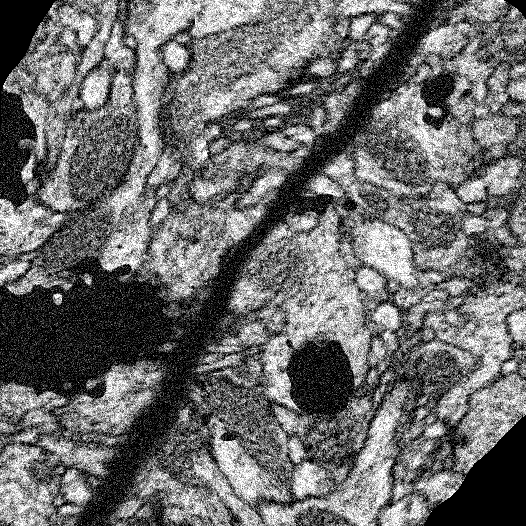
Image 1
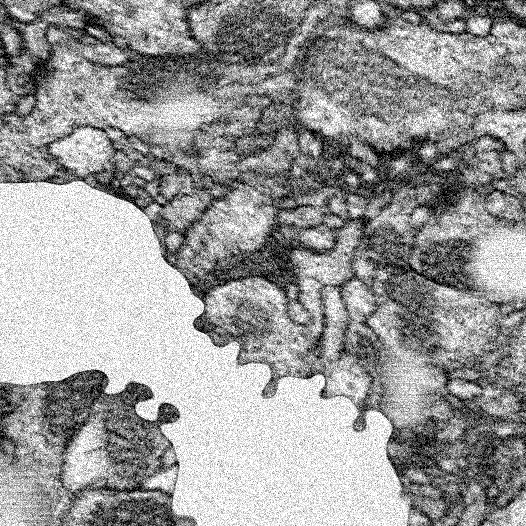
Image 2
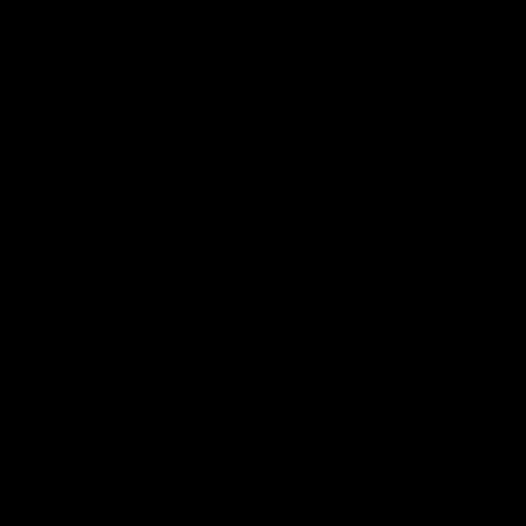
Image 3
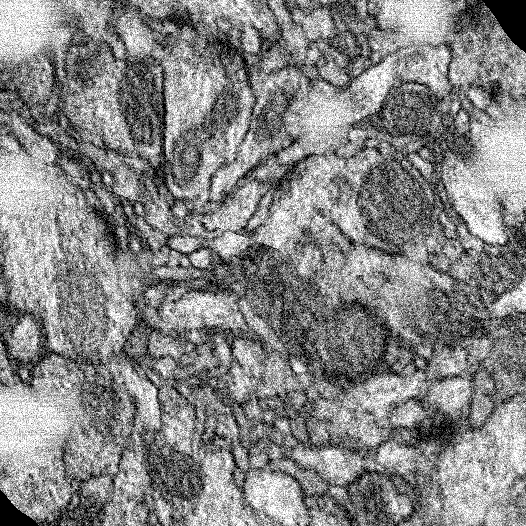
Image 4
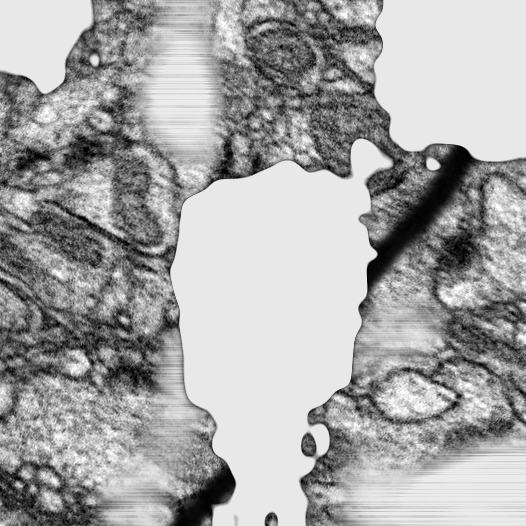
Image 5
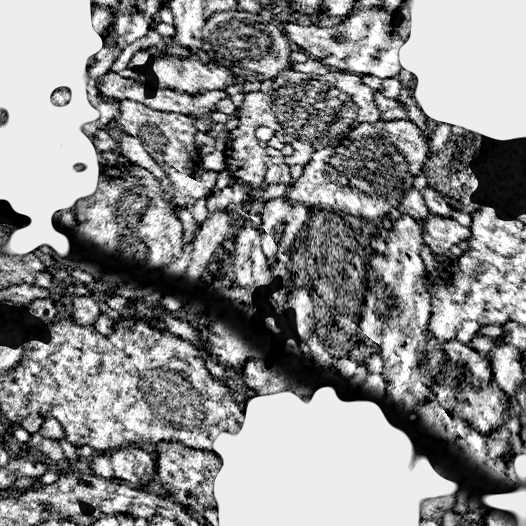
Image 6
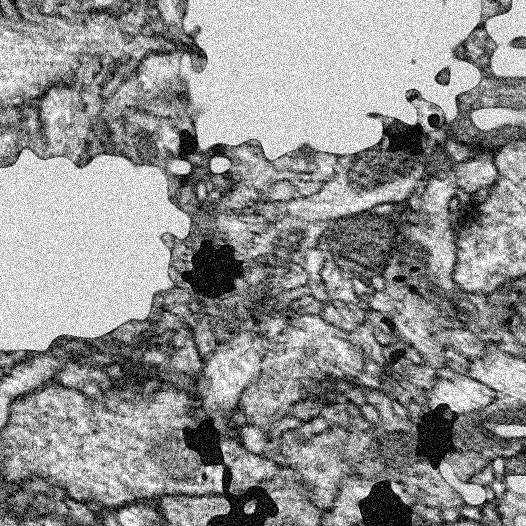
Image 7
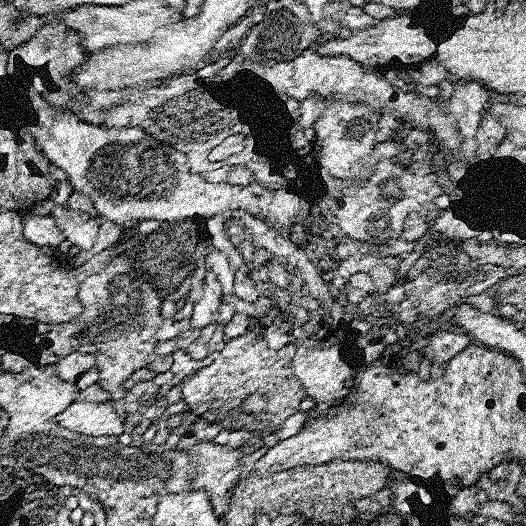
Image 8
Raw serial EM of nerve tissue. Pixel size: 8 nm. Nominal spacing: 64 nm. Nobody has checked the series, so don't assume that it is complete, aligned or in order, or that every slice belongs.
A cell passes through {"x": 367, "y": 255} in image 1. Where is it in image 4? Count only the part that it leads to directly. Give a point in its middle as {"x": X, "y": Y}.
{"x": 360, "y": 101}

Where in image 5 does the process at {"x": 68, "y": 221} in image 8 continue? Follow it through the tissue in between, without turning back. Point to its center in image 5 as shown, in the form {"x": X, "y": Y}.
{"x": 400, "y": 281}

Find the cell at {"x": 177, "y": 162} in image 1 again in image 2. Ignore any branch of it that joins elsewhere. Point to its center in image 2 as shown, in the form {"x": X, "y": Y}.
{"x": 286, "y": 83}

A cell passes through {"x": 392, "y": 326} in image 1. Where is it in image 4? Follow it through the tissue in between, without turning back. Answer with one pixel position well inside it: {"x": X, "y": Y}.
{"x": 357, "y": 136}

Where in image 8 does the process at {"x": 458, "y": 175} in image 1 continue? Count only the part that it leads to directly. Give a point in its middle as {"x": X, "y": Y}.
{"x": 372, "y": 215}

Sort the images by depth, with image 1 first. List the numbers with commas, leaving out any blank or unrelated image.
1, 2, 4, 5, 6, 7, 8

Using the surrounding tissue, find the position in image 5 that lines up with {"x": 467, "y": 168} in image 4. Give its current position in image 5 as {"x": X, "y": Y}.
{"x": 367, "y": 48}

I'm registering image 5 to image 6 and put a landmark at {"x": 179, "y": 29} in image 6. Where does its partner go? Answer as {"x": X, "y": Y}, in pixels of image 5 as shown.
{"x": 220, "y": 33}

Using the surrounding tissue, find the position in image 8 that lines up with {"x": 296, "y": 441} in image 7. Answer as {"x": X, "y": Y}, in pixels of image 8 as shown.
{"x": 244, "y": 443}

